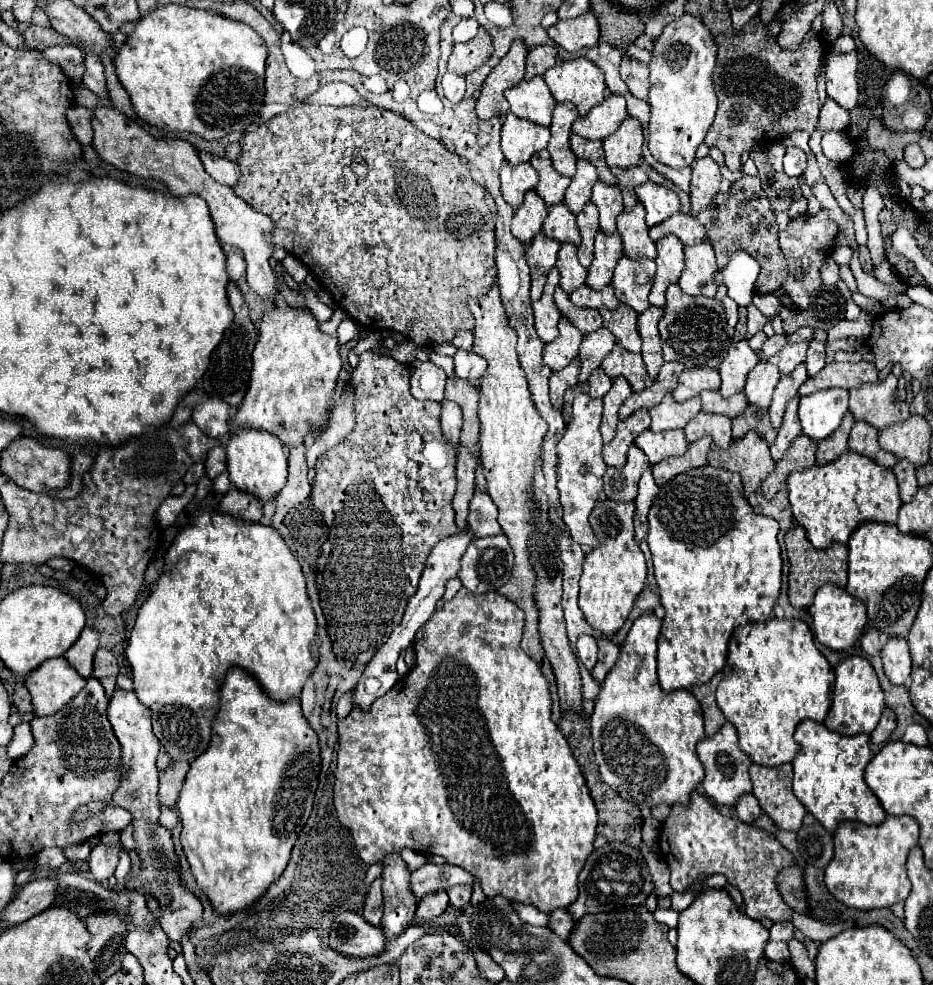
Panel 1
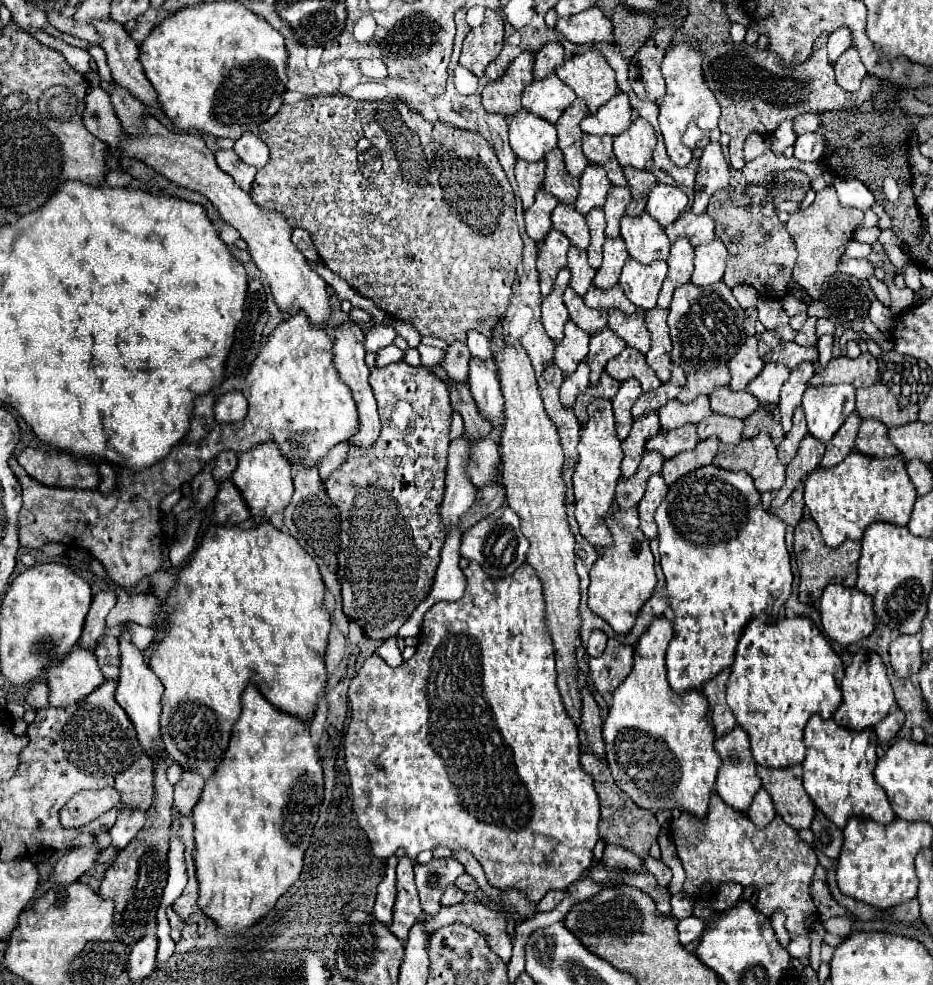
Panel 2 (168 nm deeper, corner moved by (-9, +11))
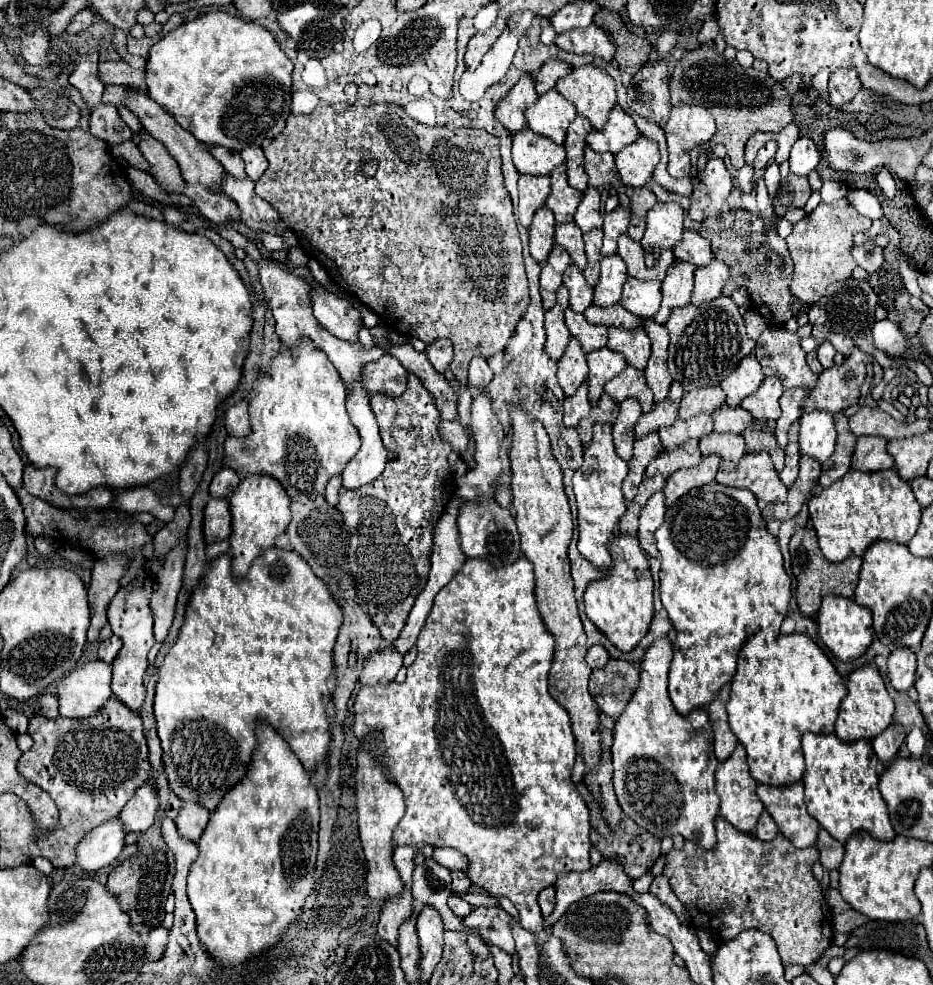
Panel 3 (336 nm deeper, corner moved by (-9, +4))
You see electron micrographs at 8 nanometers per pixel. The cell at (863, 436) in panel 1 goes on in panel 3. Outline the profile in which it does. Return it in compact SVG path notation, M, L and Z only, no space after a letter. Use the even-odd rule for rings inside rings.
M861 436L857 438L851 468L861 472L877 472L893 468L893 458L885 450L887 440L879 436Z

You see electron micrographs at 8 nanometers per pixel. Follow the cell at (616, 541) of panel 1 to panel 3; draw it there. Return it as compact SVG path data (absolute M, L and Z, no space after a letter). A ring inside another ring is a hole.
M617 534L609 542L609 552L611 552L611 558L613 558L613 568L609 570L607 578L591 582L587 586L587 590L585 590L585 614L597 626L597 630L601 634L605 634L621 652L631 652L639 644L639 640L647 634L649 624L653 620L653 578L651 578L651 572L649 572L647 556L639 548L637 538Z

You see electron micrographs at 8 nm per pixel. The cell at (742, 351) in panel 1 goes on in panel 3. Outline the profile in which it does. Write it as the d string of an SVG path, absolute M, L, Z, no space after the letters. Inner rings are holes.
M745 356L741 360L741 364L735 368L735 372L731 372L721 382L721 390L727 396L727 404L731 408L737 408L743 398L751 396L759 388L763 378L765 376L761 372L761 364L757 362L757 358L755 356Z

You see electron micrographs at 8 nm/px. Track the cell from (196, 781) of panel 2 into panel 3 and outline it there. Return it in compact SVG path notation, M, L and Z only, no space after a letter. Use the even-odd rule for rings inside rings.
M183 804L179 816L177 816L177 832L183 840L197 842L201 834L205 832L205 824L209 822L209 812L201 808L199 804Z

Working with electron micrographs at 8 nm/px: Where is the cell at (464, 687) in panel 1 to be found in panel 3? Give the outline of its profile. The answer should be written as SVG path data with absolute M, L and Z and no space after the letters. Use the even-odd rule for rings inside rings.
M519 556L513 564L509 564L509 568L493 568L493 564L489 564L487 560L467 558L461 570L453 576L453 580L437 592L433 600L433 608L427 614L427 620L417 636L415 646L417 646L417 660L411 666L407 666L407 678L403 684L389 682L379 686L363 686L355 700L355 736L367 742L373 730L381 732L379 750L375 754L381 758L381 764L385 764L385 768L391 772L391 780L395 780L405 794L407 810L393 834L393 846L431 844L433 848L451 846L459 850L467 858L465 874L469 876L471 884L487 890L491 896L509 898L521 914L521 926L525 930L531 930L537 936L537 948L539 948L539 954L543 956L543 944L549 936L543 930L543 916L537 904L537 894L543 888L553 886L561 872L581 872L591 868L591 862L589 862L591 826L589 826L589 810L581 800L579 792L575 790L575 784L571 782L571 772L575 764L575 736L571 732L569 714L547 692L547 672L553 662L555 640L545 630L541 614L537 610L533 564L525 556Z

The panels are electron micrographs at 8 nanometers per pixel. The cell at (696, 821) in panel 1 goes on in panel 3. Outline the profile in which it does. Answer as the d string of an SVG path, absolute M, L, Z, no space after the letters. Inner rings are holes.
M717 818L715 828L717 828L717 846L713 850L703 850L695 842L687 840L683 850L673 848L665 858L663 874L669 880L671 890L677 894L677 898L691 914L693 925L717 933L719 942L733 940L741 930L749 930L749 928L767 932L777 942L777 950L781 954L783 966L791 966L791 964L809 966L811 962L819 960L821 954L833 942L833 928L831 928L833 914L827 906L819 882L813 878L811 872L811 866L819 860L817 848L815 846L795 848L783 834L779 834L771 842L763 842L753 834L739 832L723 818Z

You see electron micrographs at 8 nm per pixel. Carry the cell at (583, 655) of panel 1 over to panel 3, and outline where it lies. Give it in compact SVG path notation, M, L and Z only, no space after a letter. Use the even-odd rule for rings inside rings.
M591 646L591 648L587 650L585 662L587 662L591 668L601 668L601 666L607 664L607 660L609 660L609 654L607 654L607 650L605 650L603 646Z

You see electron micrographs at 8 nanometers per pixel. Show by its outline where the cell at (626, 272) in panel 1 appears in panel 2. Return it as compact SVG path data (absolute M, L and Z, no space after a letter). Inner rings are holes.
M631 257L625 261L619 285L623 287L627 299L641 307L641 309L653 309L657 305L657 293L661 289L661 283L667 275L667 263L655 261L653 265L641 265L639 261L633 261Z

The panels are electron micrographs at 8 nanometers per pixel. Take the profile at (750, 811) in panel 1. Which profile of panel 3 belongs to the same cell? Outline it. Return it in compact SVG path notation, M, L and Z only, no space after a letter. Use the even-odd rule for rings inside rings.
M763 812L761 818L759 818L759 822L757 822L755 836L761 838L761 840L773 840L777 836L777 832L779 830L777 830L777 824L773 822L773 818L767 812Z

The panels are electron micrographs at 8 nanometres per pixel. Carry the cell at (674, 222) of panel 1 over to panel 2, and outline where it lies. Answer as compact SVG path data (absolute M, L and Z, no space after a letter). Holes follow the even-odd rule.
M685 211L673 225L669 225L669 229L665 229L665 233L671 241L675 241L679 235L685 235L693 245L701 245L713 239L713 227L715 221L707 213L695 215L693 211Z

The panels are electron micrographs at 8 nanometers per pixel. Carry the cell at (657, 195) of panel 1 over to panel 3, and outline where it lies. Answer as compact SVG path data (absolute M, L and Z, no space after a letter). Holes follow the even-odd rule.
M675 202L655 204L647 214L647 230L641 246L647 250L657 246L661 250L675 248L683 236L683 208Z

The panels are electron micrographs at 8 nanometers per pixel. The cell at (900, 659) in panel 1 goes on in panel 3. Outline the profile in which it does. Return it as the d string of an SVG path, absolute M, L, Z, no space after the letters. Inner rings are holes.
M897 648L889 656L889 682L895 690L909 690L915 684L916 655L909 648Z

